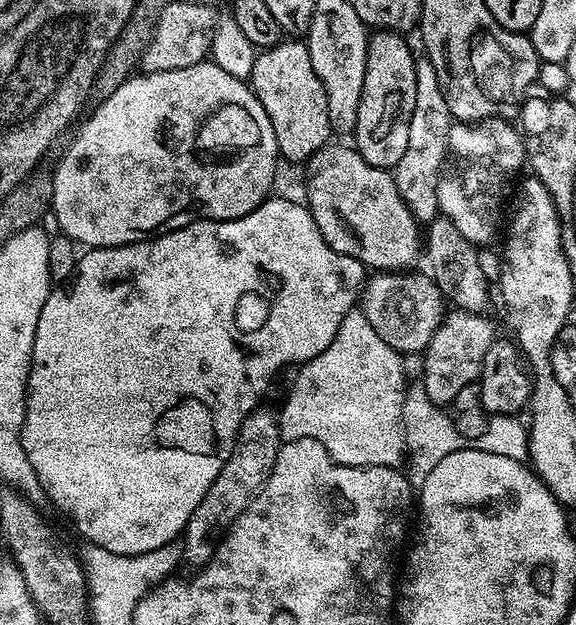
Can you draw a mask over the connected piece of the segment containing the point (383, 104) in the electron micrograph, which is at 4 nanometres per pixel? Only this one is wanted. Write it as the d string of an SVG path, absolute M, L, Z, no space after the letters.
M376 31L368 41L366 75L362 77L362 97L358 101L358 121L354 128L354 146L365 161L375 167L395 169L406 153L406 141L410 138L410 117L416 100L416 60L403 34L394 31Z

